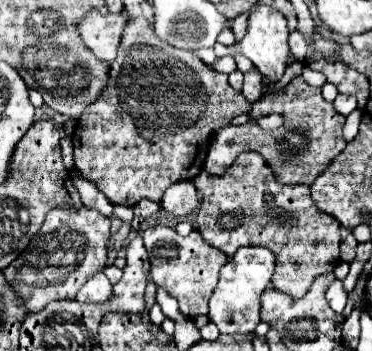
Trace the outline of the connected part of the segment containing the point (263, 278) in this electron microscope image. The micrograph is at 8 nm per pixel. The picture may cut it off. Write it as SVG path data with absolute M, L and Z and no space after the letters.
M263 246L239 248L219 272L219 284L209 300L209 320L217 324L221 334L249 334L261 322L261 294L271 282L275 270L275 256Z

